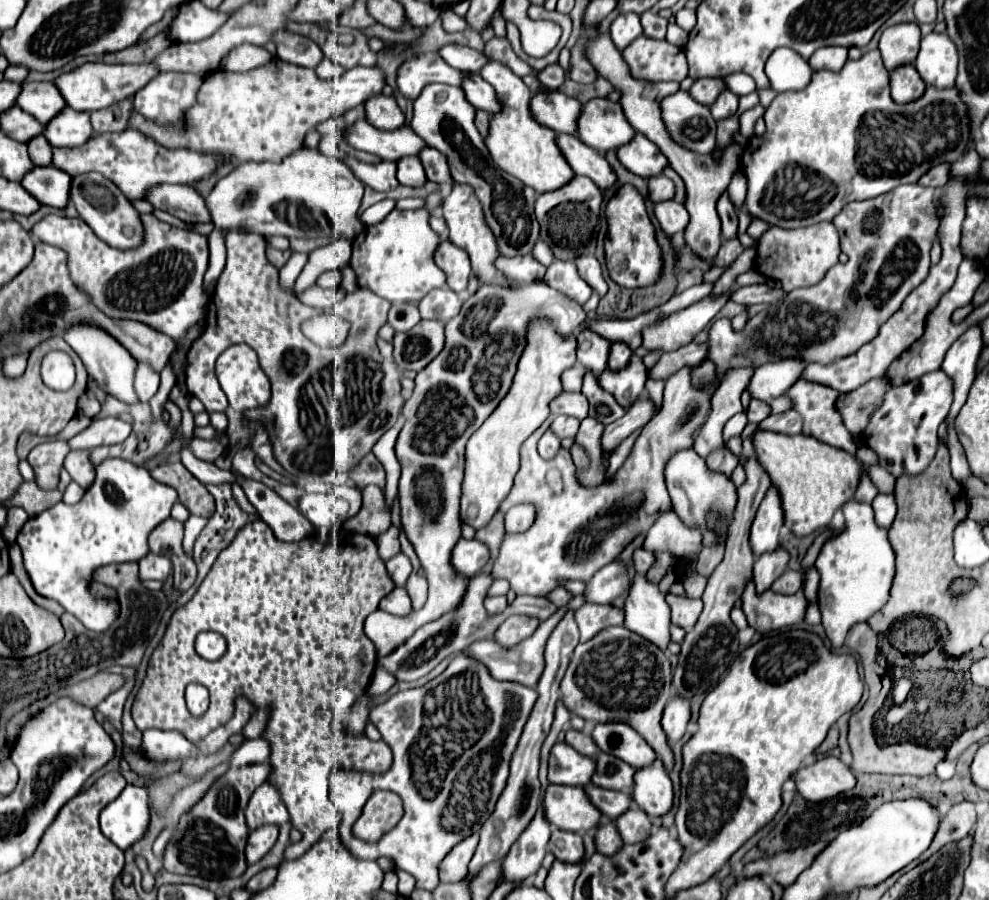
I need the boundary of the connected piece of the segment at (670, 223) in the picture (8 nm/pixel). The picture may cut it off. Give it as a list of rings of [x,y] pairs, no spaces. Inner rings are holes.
[[[661,201],[661,203],[655,205],[653,213],[655,213],[661,229],[665,233],[669,233],[669,235],[671,233],[673,235],[675,233],[683,233],[685,227],[687,227],[687,223],[689,223],[689,213],[677,201]]]

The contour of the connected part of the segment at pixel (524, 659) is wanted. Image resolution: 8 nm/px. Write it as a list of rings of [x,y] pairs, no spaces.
[[[584,593],[575,595],[568,605],[559,608],[547,621],[543,621],[543,623],[537,627],[537,631],[535,631],[527,641],[521,641],[521,643],[519,643],[517,647],[513,647],[513,649],[503,649],[503,647],[497,645],[493,639],[483,639],[483,641],[471,643],[471,645],[465,649],[465,653],[467,653],[469,657],[473,657],[475,661],[483,663],[483,665],[489,669],[491,677],[497,679],[497,681],[513,681],[513,683],[521,683],[521,685],[527,685],[527,687],[535,687],[537,681],[539,681],[539,677],[541,677],[541,673],[543,673],[543,667],[545,667],[545,665],[543,665],[543,651],[545,651],[547,637],[551,635],[551,631],[555,629],[569,609],[576,611],[585,603]]]

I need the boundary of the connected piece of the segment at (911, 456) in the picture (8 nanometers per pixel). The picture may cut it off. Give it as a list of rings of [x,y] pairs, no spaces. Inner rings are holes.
[[[937,369],[919,379],[891,387],[883,405],[875,409],[867,429],[863,431],[863,443],[879,455],[879,465],[891,475],[915,475],[921,473],[939,447],[937,429],[949,413],[953,401],[953,379]]]

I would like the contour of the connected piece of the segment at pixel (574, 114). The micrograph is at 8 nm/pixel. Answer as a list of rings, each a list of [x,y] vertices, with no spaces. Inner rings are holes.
[[[535,91],[531,97],[531,115],[535,121],[555,133],[575,133],[581,103],[561,91]]]

